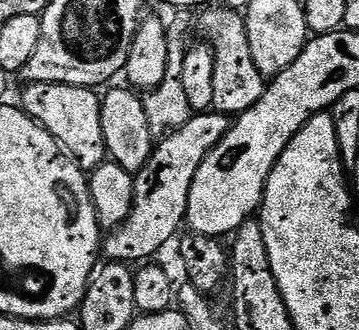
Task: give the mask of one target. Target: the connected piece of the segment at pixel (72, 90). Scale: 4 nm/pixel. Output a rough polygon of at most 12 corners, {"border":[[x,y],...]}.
{"border":[[26,84],[22,111],[89,174],[107,163],[102,96]]}

